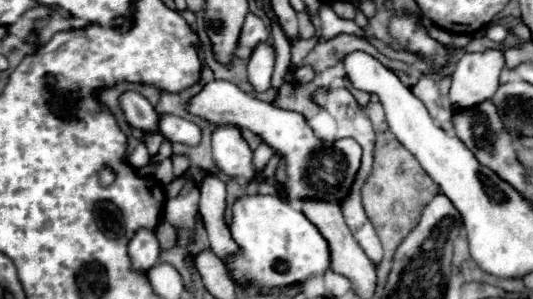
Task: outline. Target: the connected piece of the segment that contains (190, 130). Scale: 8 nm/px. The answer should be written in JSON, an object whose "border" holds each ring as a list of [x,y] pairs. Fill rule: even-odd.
{"border":[[[176,115],[160,117],[160,131],[170,141],[178,141],[178,143],[184,143],[190,147],[198,145],[202,139],[202,131],[198,125],[194,125],[192,121],[186,121],[182,117],[176,117]]]}

